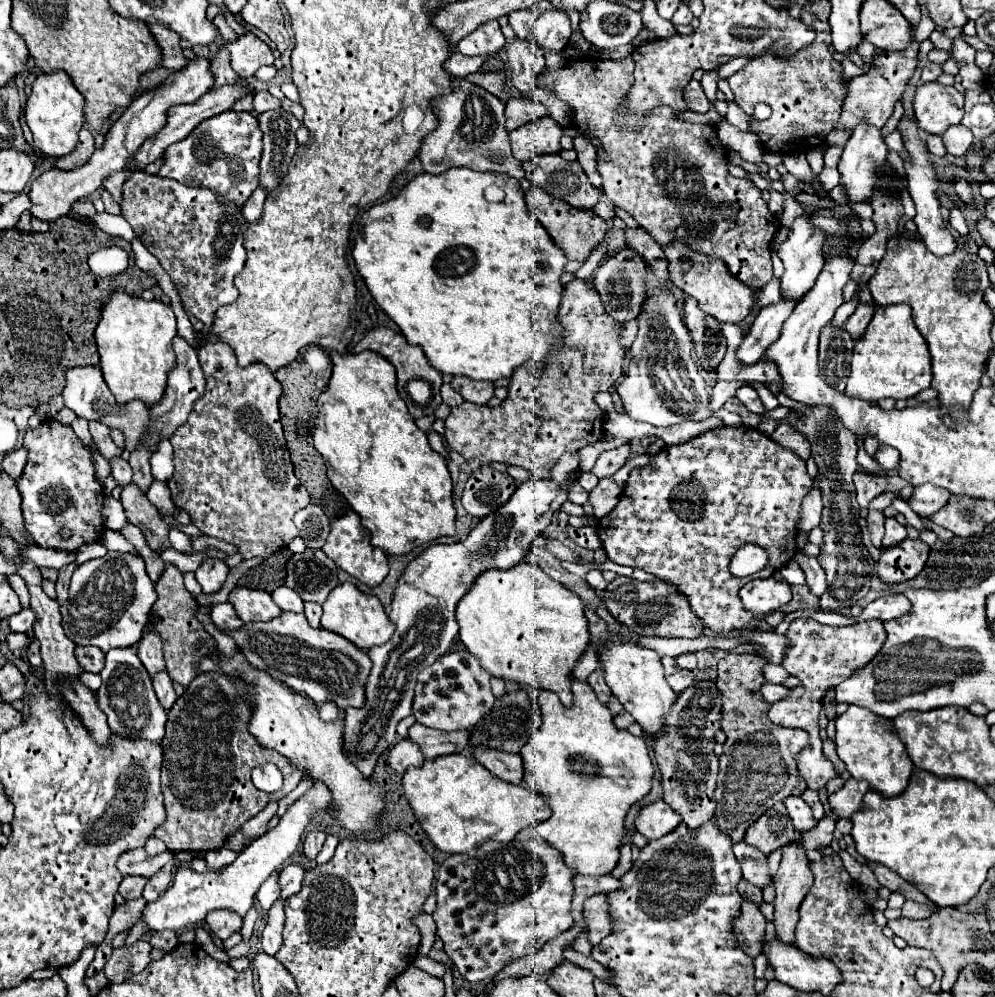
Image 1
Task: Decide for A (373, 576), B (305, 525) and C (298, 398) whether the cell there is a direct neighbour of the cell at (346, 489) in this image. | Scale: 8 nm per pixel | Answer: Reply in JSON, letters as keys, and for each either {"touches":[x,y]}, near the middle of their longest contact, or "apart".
{"A":{"touches":[360,519]},"B":"apart","C":{"touches":[318,451]}}

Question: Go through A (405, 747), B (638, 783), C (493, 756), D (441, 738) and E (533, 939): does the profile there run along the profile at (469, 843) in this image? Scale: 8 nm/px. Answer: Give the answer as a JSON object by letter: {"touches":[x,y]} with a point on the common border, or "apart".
{"A":{"touches":[413,766]},"B":{"touches":[543,798]},"C":{"touches":[492,773]},"D":{"touches":[446,755]},"E":{"touches":[481,845]}}

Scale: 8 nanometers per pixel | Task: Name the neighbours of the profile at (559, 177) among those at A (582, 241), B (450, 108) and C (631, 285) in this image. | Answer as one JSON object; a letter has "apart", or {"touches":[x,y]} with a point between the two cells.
{"A":{"touches":[560,199]},"B":{"touches":[523,169]},"C":"apart"}

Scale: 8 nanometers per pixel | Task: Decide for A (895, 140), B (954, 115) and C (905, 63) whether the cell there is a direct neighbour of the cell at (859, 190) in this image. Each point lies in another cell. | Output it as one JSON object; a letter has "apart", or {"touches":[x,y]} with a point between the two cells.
{"A":{"touches":[885,145]},"B":"apart","C":{"touches":[868,123]}}

